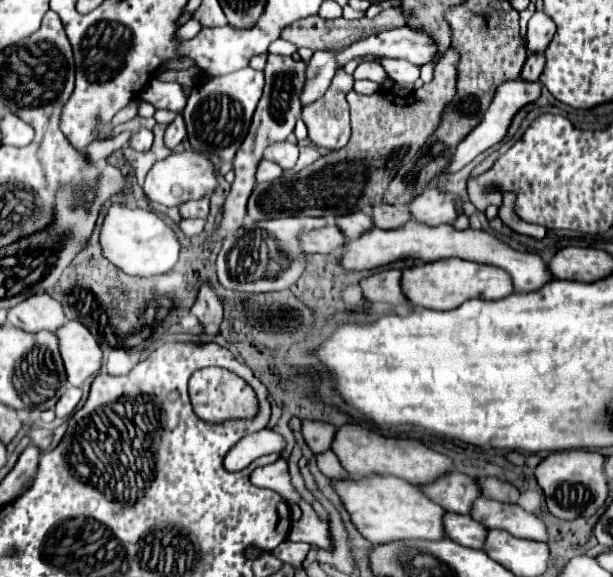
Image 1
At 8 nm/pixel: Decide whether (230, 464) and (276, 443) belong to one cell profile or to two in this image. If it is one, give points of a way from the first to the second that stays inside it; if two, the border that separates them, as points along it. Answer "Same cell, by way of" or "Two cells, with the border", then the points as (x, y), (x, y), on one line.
Same cell, by way of (252, 449)

